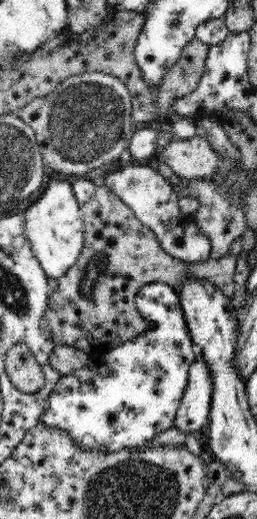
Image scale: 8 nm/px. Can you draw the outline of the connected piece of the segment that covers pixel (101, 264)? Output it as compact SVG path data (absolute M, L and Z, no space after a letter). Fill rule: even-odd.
M109 184L96 187L94 196L81 204L81 211L85 222L82 250L76 262L57 279L57 288L48 294L48 308L40 322L42 331L57 345L73 346L89 355L92 351L108 352L140 336L149 325L137 311L135 296L140 286L148 282L165 282L176 289L189 274L211 282L226 296L233 296L238 255L226 253L201 263L174 259Z

